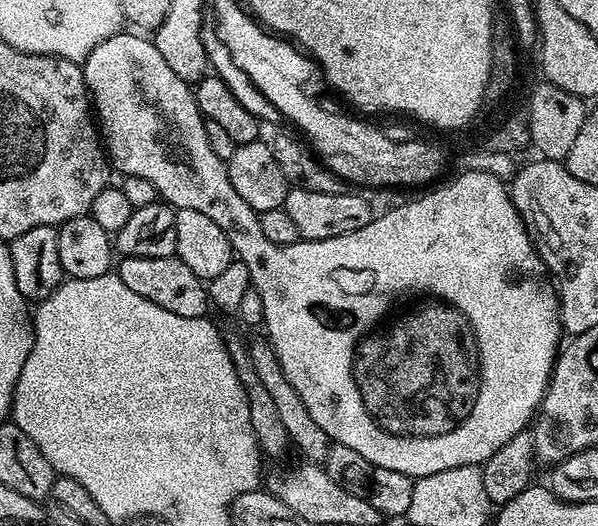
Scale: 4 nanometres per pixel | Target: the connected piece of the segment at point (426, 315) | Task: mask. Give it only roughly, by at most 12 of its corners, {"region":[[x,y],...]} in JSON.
{"region":[[83,61],[112,167],[207,214],[330,441],[416,478],[526,431],[563,329],[506,181],[275,246],[194,89]]}

